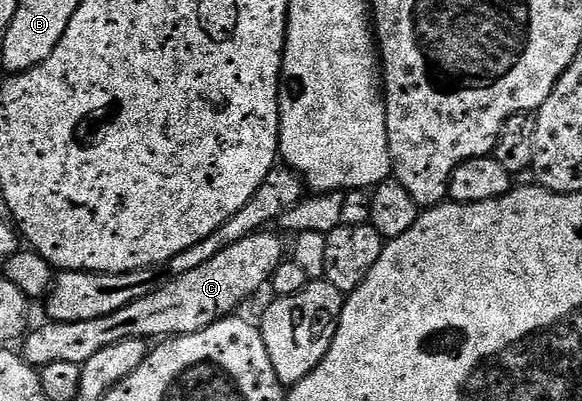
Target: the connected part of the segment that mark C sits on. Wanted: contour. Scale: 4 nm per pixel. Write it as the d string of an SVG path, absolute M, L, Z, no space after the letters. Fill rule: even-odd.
M257 232L255 234L248 234L242 240L238 240L234 244L230 244L226 248L222 248L222 252L218 252L218 256L213 256L211 260L206 260L206 264L201 264L199 268L193 268L191 272L186 272L182 276L178 276L178 280L170 280L170 284L166 284L163 288L158 288L158 292L154 292L150 296L146 296L143 300L134 300L134 304L126 304L126 308L118 308L118 312L110 312L110 316L98 316L98 320L78 320L77 322L53 322L51 320L45 321L45 326L40 326L29 329L26 337L23 339L22 356L32 366L43 368L50 364L78 364L83 366L86 360L90 360L90 356L94 356L97 352L102 352L102 348L110 348L110 344L118 344L118 340L130 340L131 338L143 338L145 340L163 340L171 338L177 334L193 334L194 332L202 332L206 328L210 328L210 324L214 324L220 318L226 318L237 313L236 310L243 304L247 298L252 298L260 289L267 287L272 281L272 274L278 268L278 264L285 261L286 254L284 254L284 242L279 238L281 235L268 234L269 232Z

